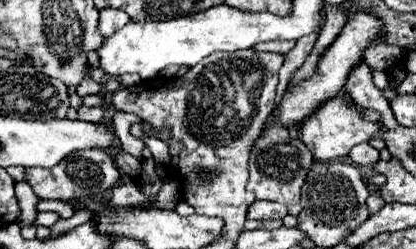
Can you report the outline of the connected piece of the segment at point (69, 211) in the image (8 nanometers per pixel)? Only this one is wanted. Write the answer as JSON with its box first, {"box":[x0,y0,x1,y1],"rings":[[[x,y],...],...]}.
{"box":[37,199,75,219],"rings":[[[57,199],[57,201],[39,201],[37,211],[53,211],[53,213],[57,213],[59,217],[69,219],[69,217],[73,215],[73,211],[75,211],[71,203],[73,203],[71,199],[69,199],[69,201],[61,201],[61,199]]]}

